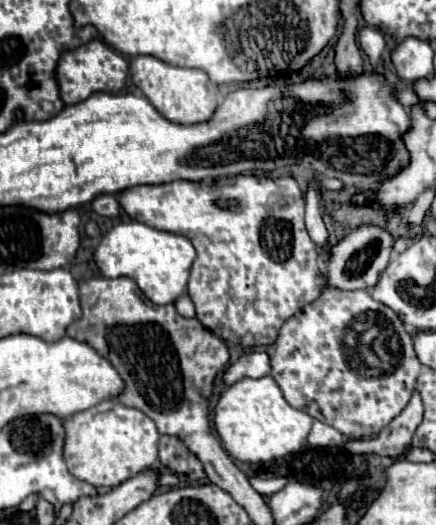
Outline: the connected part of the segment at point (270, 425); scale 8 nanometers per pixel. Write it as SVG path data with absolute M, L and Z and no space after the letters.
M271 376L243 378L229 386L215 406L215 428L223 448L241 462L271 462L299 452L311 432L313 418L293 408Z

